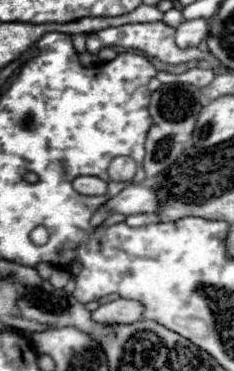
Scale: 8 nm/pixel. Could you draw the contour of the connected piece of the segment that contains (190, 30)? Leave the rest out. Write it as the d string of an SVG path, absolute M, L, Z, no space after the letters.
M193 19L193 21L183 21L177 27L177 35L175 35L175 43L181 49L187 47L197 47L203 39L207 39L209 35L209 25L205 19Z

